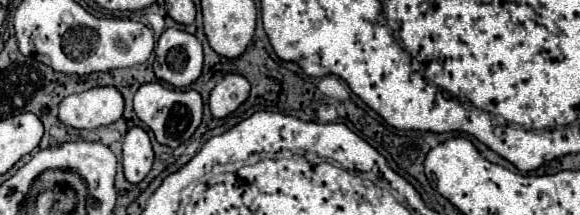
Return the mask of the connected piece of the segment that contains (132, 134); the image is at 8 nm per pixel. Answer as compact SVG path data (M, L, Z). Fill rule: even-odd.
M131 128L123 140L123 172L131 184L139 184L153 166L153 148L143 128Z

